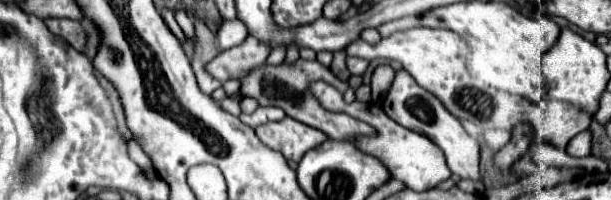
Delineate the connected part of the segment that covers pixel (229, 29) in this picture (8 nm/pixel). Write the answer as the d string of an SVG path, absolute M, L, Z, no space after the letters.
M238 17L230 19L230 21L224 21L220 31L218 31L218 39L220 39L220 49L230 49L234 45L240 45L244 39L248 37L248 27L238 21Z

